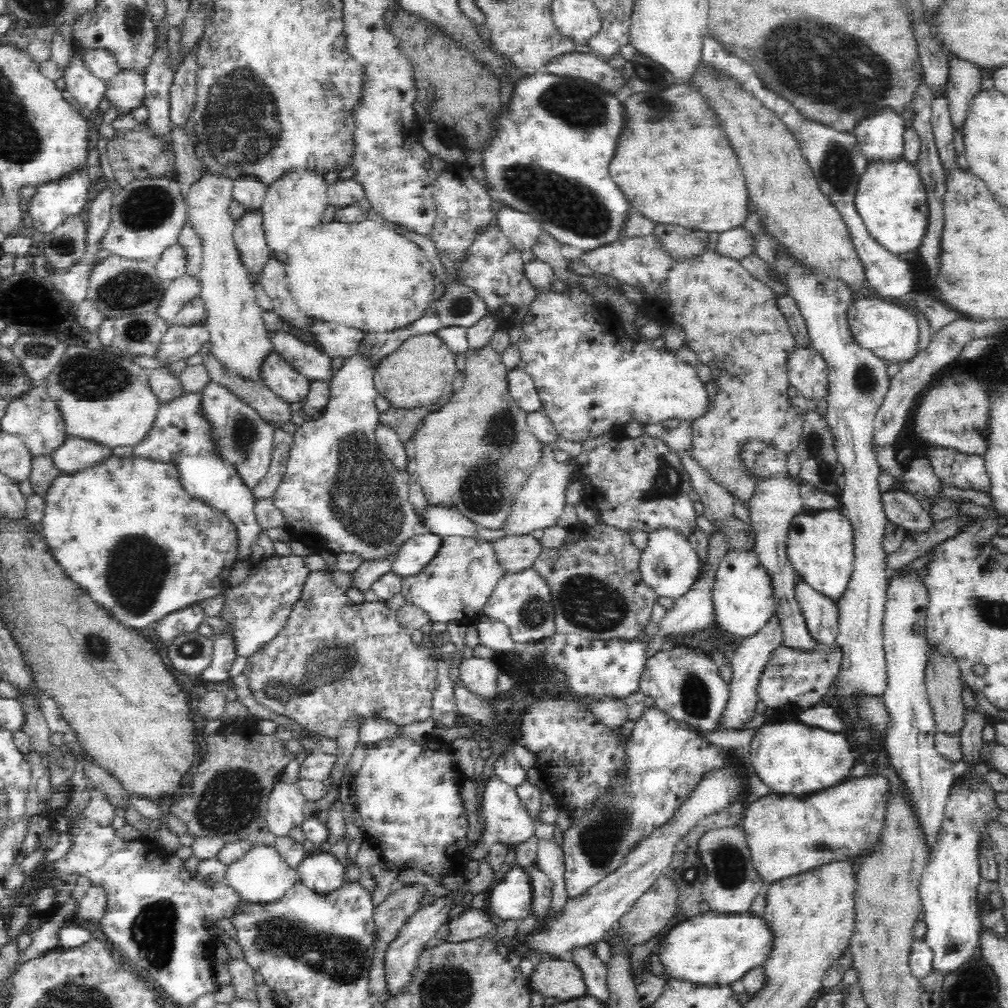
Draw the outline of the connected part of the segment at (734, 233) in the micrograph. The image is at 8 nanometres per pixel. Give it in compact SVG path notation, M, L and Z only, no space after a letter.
M747 226L731 228L720 234L716 251L732 259L741 259L755 252L756 237Z

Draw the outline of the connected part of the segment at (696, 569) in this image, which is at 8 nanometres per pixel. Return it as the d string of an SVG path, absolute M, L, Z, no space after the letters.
M658 530L650 534L650 544L641 551L639 570L643 581L655 590L658 597L667 597L672 600L682 598L688 594L693 584L699 581L701 575L700 558L692 549L688 540L675 534L672 530Z

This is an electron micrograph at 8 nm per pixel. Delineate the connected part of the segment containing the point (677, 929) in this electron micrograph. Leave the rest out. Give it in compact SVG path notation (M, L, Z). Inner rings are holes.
M708 911L674 926L661 943L659 954L672 979L688 979L700 985L730 985L770 960L776 946L774 938L763 915L751 911L732 915Z

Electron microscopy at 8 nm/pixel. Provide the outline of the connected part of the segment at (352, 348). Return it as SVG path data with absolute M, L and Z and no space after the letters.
M313 321L311 333L321 342L321 348L332 357L343 356L345 358L354 356L360 340L365 334L354 328L346 328L340 324L324 324L324 322Z

